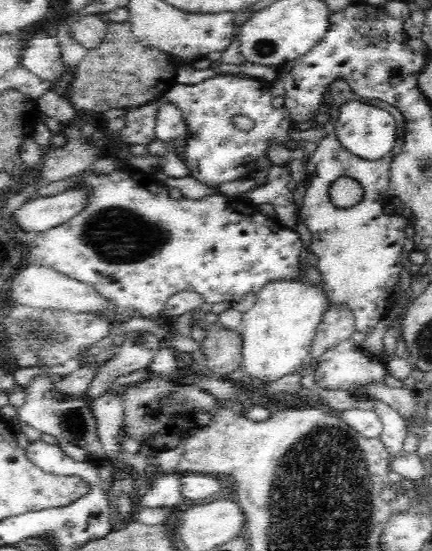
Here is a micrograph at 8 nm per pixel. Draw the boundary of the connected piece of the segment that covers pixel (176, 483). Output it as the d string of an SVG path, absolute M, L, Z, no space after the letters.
M171 472L161 474L160 477L150 482L150 489L145 495L138 497L137 504L149 508L177 506L183 498L182 478L183 473Z

